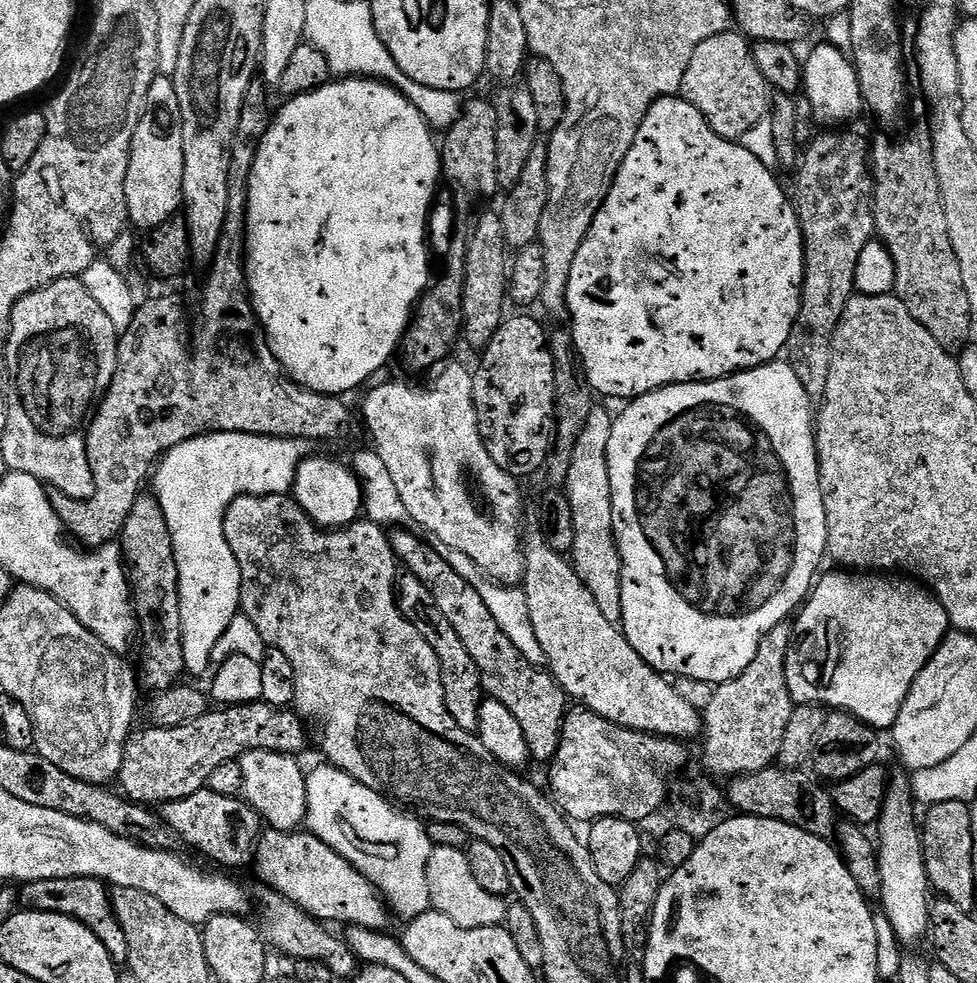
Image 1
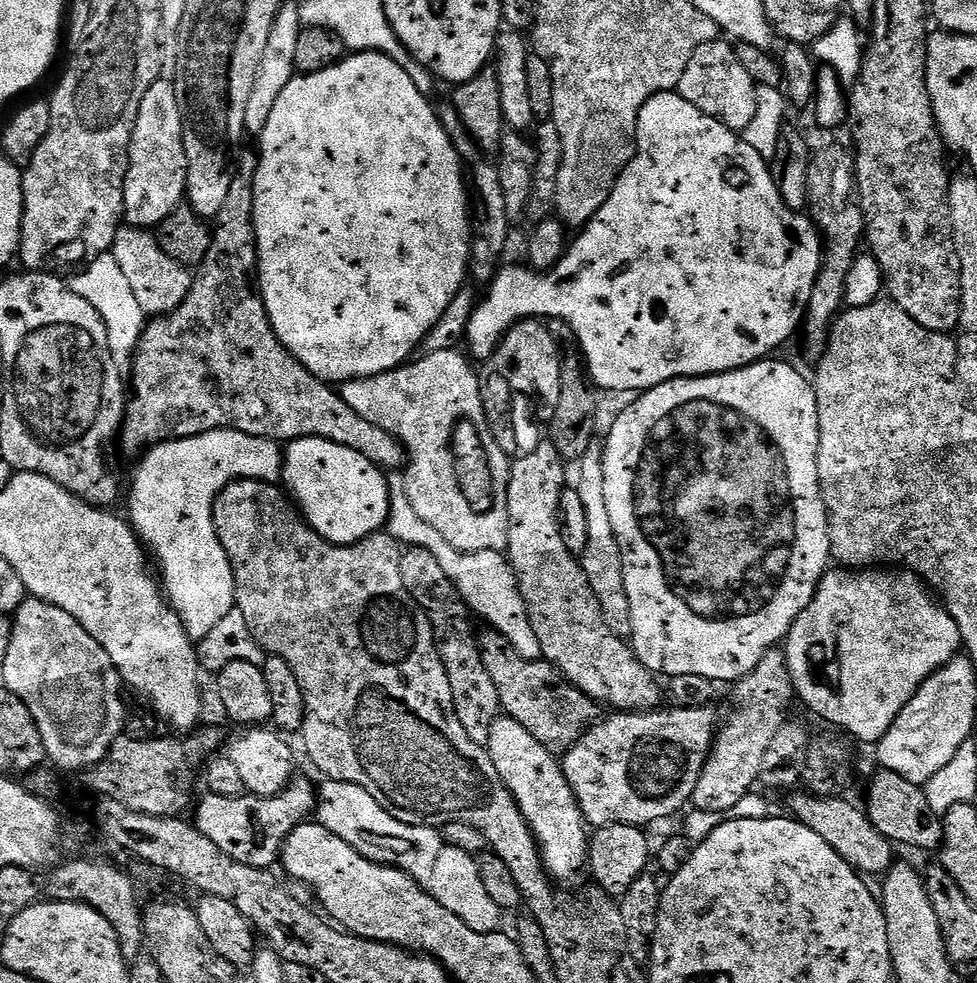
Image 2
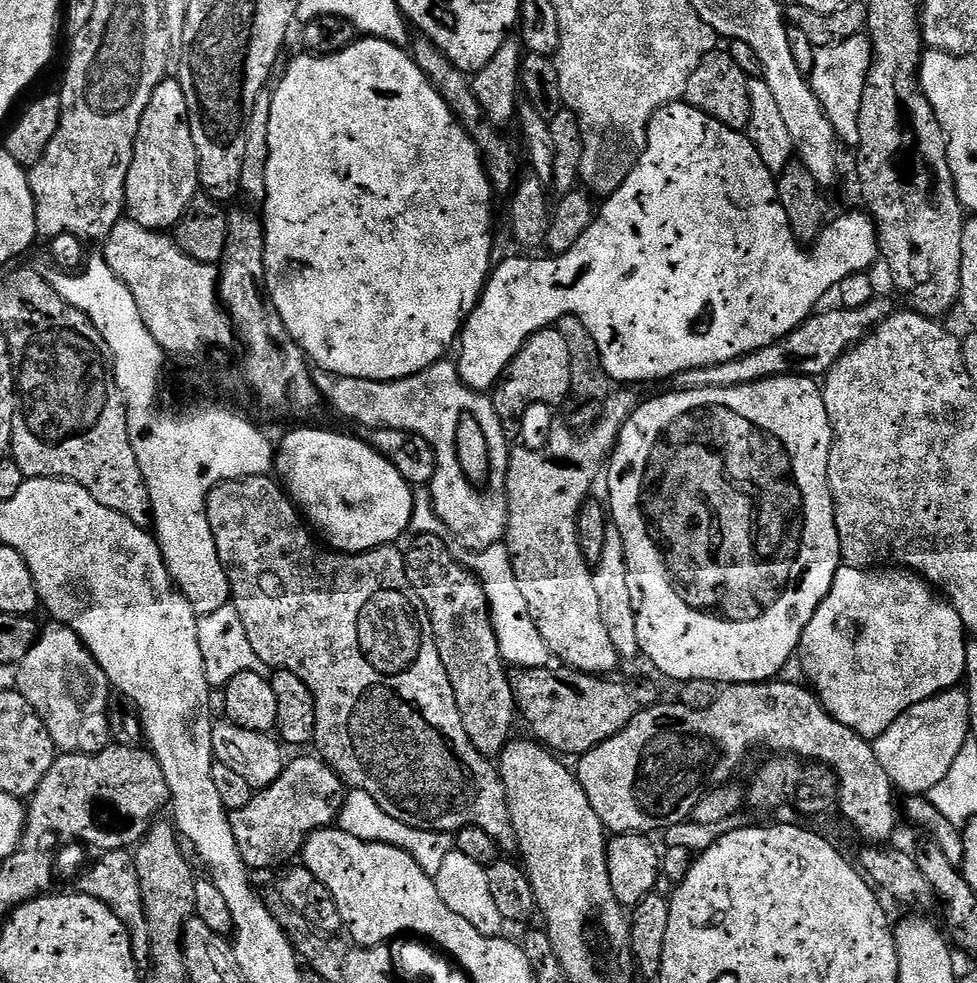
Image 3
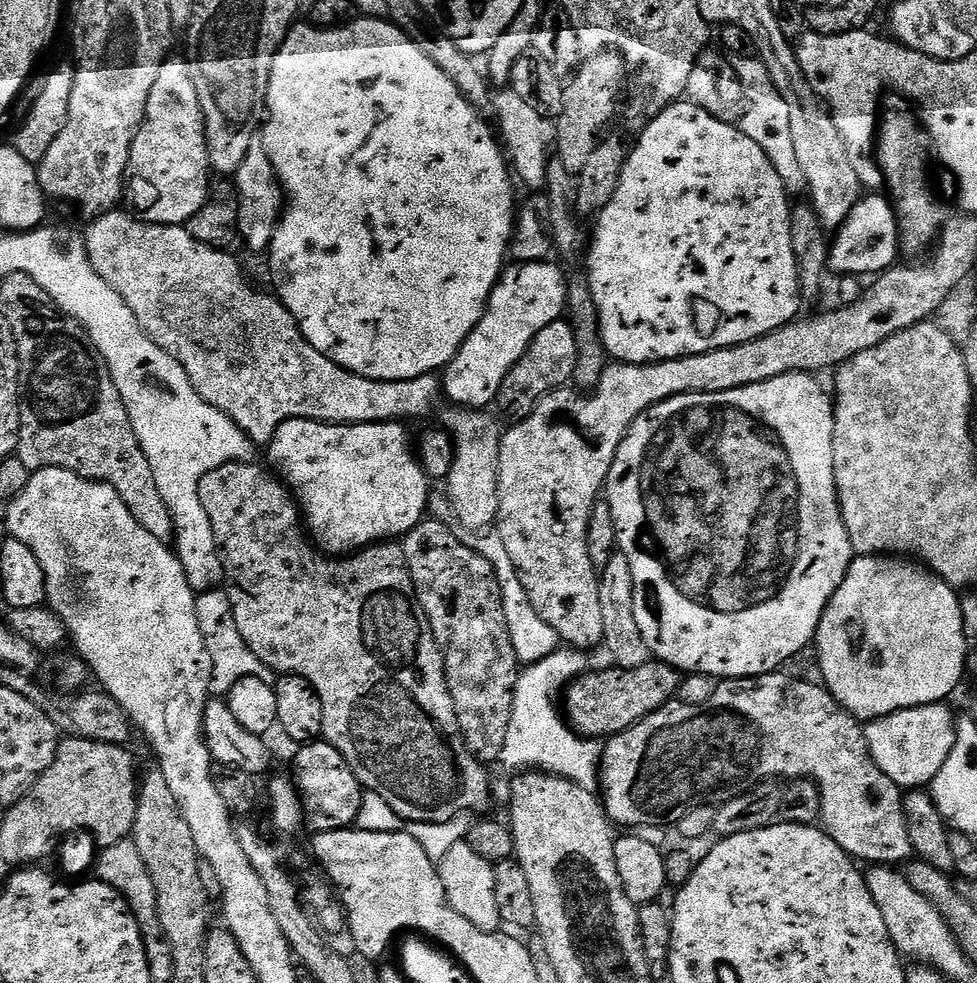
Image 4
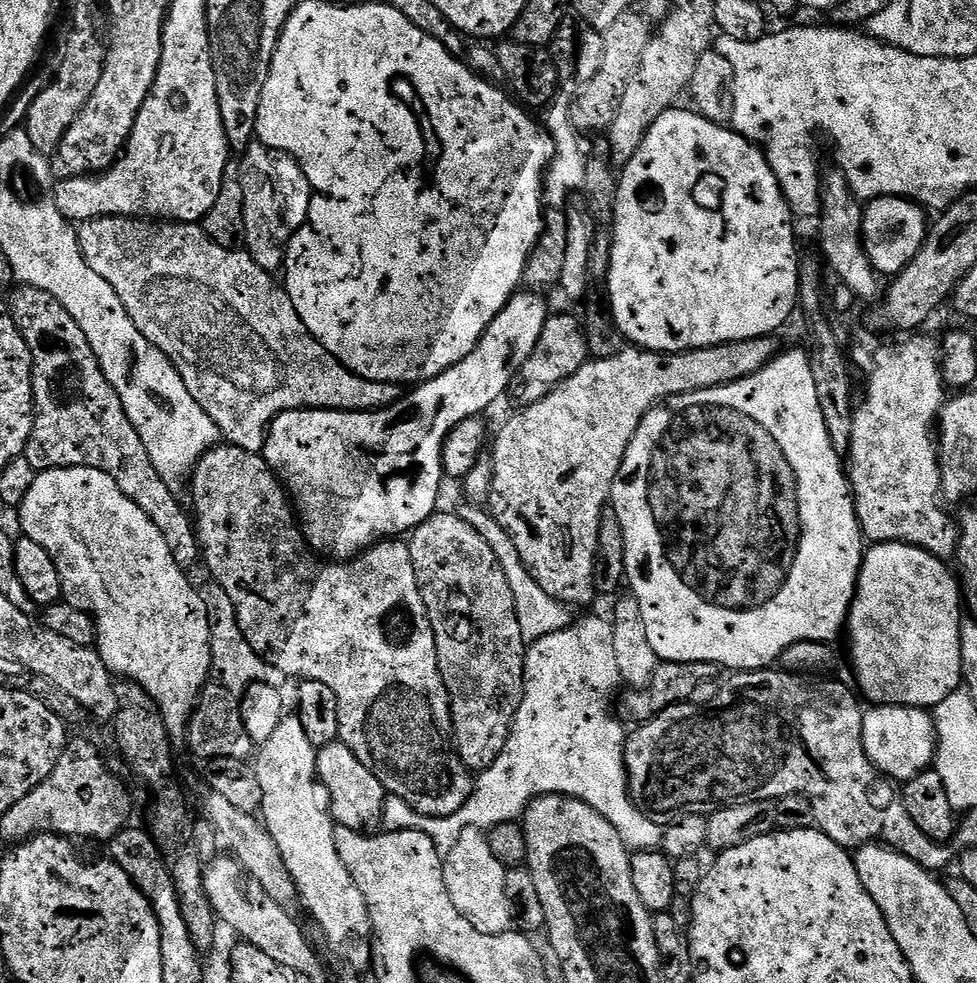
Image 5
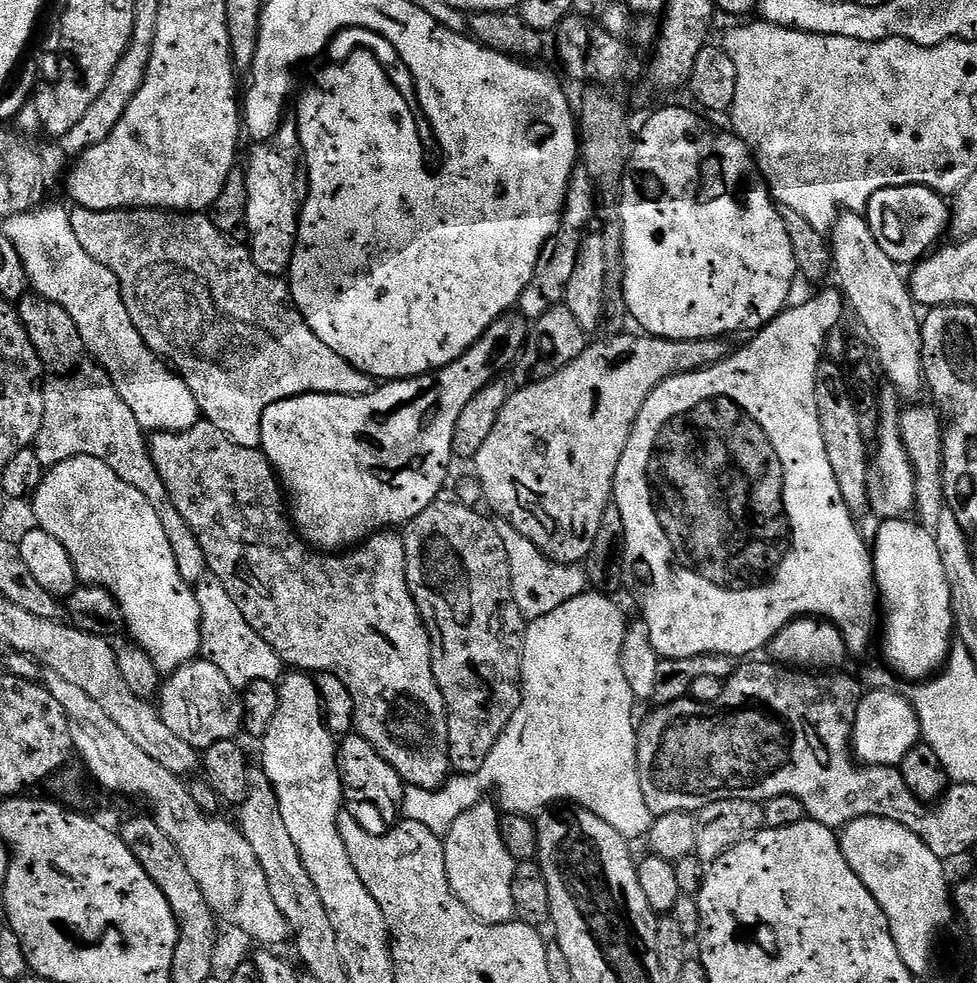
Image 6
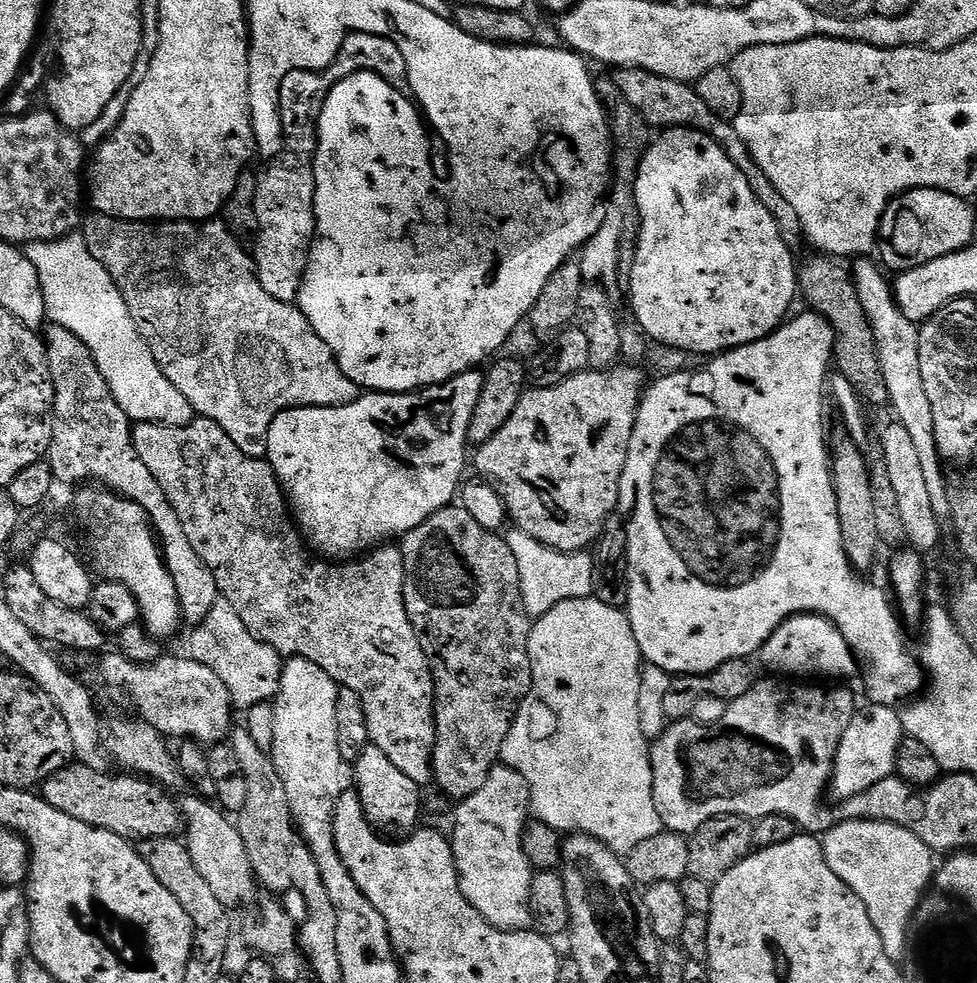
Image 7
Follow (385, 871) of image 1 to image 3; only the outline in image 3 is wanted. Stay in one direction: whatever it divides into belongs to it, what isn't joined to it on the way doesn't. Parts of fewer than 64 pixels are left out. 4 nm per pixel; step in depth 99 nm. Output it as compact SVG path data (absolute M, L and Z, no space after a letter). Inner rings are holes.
M359 790L349 791L345 795L344 805L340 808L338 826L351 836L358 836L363 840L377 840L380 843L397 844L400 848L407 849L418 862L418 866L422 866L422 870L426 870L426 874L433 878L438 874L438 870L442 870L442 861L446 859L446 854L454 848L454 836L451 831L413 826L401 817L386 814L370 793Z

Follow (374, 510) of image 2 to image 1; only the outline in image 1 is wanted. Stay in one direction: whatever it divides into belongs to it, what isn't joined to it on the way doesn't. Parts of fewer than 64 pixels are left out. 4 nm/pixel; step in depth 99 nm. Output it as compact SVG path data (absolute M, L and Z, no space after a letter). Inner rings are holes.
M311 456L301 460L296 471L294 499L300 509L325 530L347 528L348 525L356 523L361 519L366 503L366 493L360 477L347 463L339 464L328 456Z

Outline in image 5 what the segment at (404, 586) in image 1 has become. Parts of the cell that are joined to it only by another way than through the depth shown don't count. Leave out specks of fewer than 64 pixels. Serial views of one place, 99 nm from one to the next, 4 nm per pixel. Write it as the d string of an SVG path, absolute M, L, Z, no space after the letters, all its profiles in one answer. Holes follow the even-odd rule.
M443 510L437 511L426 522L422 522L410 533L410 539L407 541L410 550L410 558L414 562L414 574L418 578L418 586L422 594L422 602L428 611L430 626L434 630L434 642L438 650L438 670L442 674L442 682L448 691L448 703L452 706L452 738L456 745L456 752L460 755L460 761L467 766L468 771L473 774L485 772L502 754L506 742L512 733L512 723L518 714L518 706L524 697L524 658L526 655L526 642L522 638L522 628L518 626L518 614L514 610L514 590L510 590L510 582L506 582L506 574L486 538L474 530L459 514L452 516Z

